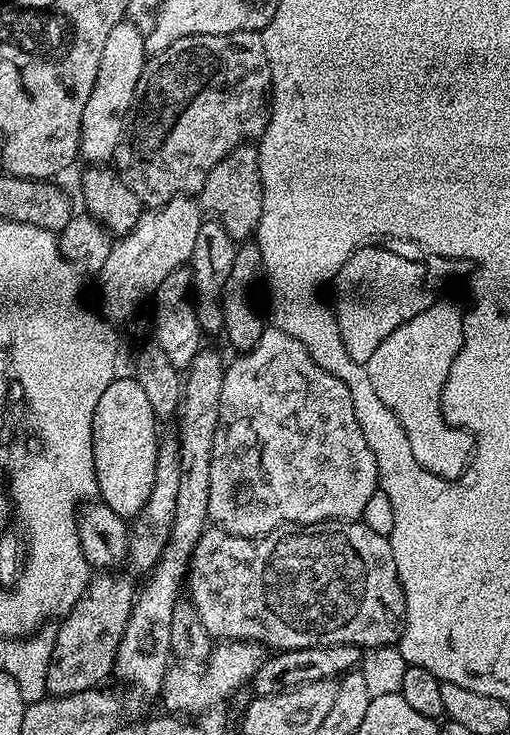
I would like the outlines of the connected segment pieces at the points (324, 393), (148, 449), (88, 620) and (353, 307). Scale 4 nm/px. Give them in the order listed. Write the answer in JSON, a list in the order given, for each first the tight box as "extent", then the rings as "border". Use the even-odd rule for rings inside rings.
[{"extent":[209,326,378,536],"border":[[[275,326],[265,327],[253,348],[247,349],[231,365],[224,370],[224,381],[221,386],[221,406],[218,414],[217,434],[214,438],[213,458],[210,460],[210,496],[209,521],[217,528],[225,528],[239,536],[264,536],[270,530],[279,528],[281,524],[316,524],[319,520],[360,520],[366,510],[366,501],[370,494],[378,490],[378,466],[374,450],[370,450],[370,442],[366,442],[366,434],[358,422],[355,413],[354,398],[335,372],[330,372],[312,359],[309,352],[290,334]]]},{"extent":[91,376,160,520],"border":[[[118,376],[112,380],[106,390],[98,398],[94,408],[94,418],[91,426],[92,453],[94,454],[95,480],[97,495],[101,503],[110,506],[112,510],[125,520],[133,519],[145,505],[153,488],[154,470],[157,466],[157,450],[160,438],[156,434],[158,417],[150,405],[146,390],[137,382],[134,376]]]},{"extent":[46,570,138,696],"border":[[[104,570],[93,575],[84,597],[59,621],[52,661],[46,674],[46,686],[51,695],[69,696],[95,688],[101,683],[104,667],[107,669],[114,664],[138,593],[131,578],[118,573],[116,570]]]},{"extent":[334,245,428,365],"border":[[[361,245],[348,257],[347,262],[340,269],[338,282],[340,288],[336,308],[334,304],[334,315],[336,324],[339,326],[342,344],[346,347],[346,352],[350,358],[363,365],[372,358],[372,353],[376,351],[382,341],[397,328],[398,305],[416,291],[423,284],[425,278],[428,278],[427,265],[423,261],[404,258],[401,255],[394,254],[389,247],[378,248],[374,245]]]}]

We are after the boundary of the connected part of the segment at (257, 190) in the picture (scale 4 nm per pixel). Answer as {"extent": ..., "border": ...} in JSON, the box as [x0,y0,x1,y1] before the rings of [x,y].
{"extent":[198,143,262,242],"border":[[[251,143],[238,145],[218,166],[206,174],[206,182],[198,194],[198,203],[211,219],[217,220],[237,242],[244,242],[255,233],[262,218],[262,174],[260,154]]]}

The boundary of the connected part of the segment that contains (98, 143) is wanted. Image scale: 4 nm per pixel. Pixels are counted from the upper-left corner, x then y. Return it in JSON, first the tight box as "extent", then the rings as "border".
{"extent":[80,22,146,165],"border":[[[127,22],[114,26],[114,30],[110,30],[110,38],[106,38],[106,50],[102,50],[102,62],[98,62],[94,88],[86,98],[80,127],[80,156],[88,159],[93,165],[103,165],[115,157],[128,112],[132,109],[138,78],[146,63],[144,38],[145,33]]]}

